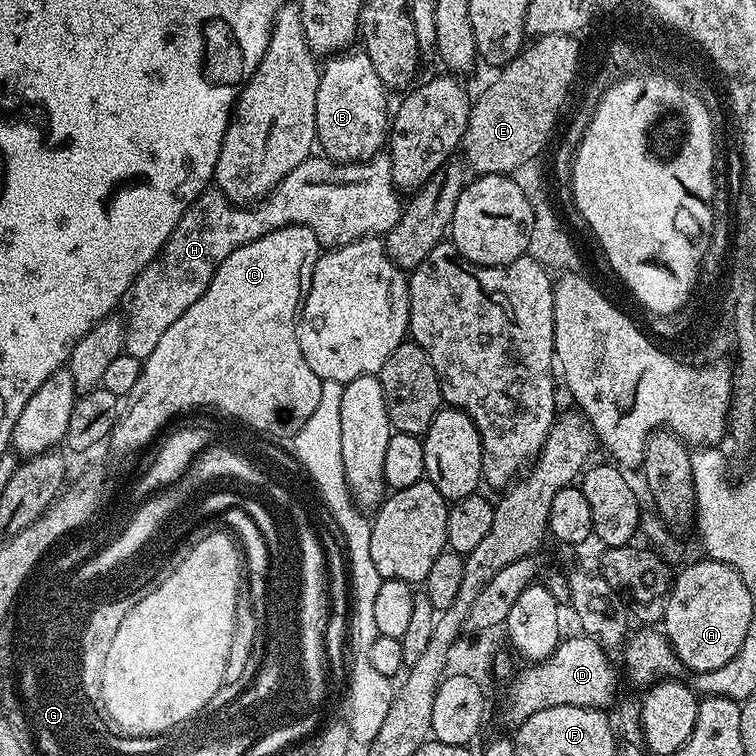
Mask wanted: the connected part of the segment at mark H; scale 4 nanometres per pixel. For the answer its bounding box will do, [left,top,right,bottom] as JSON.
[124,154,402,361]

